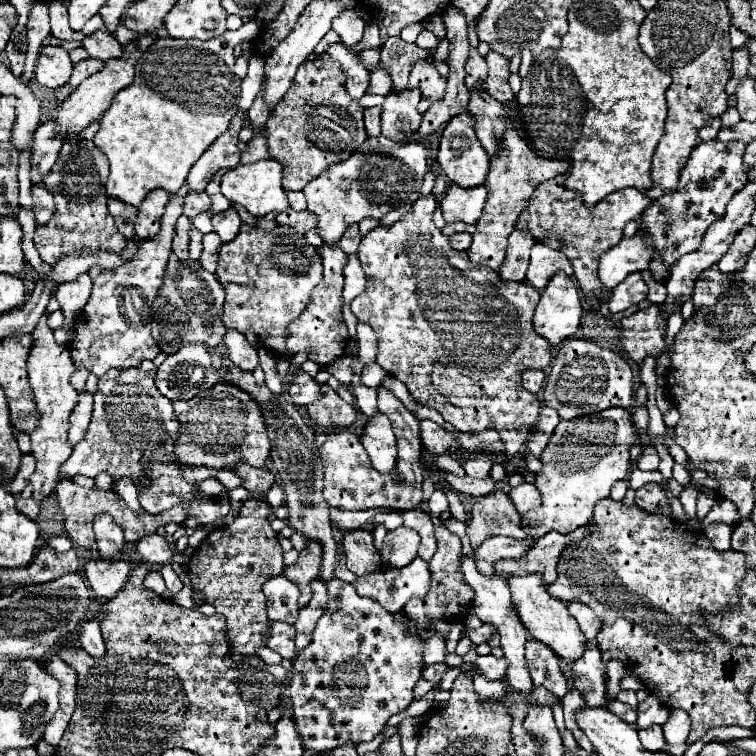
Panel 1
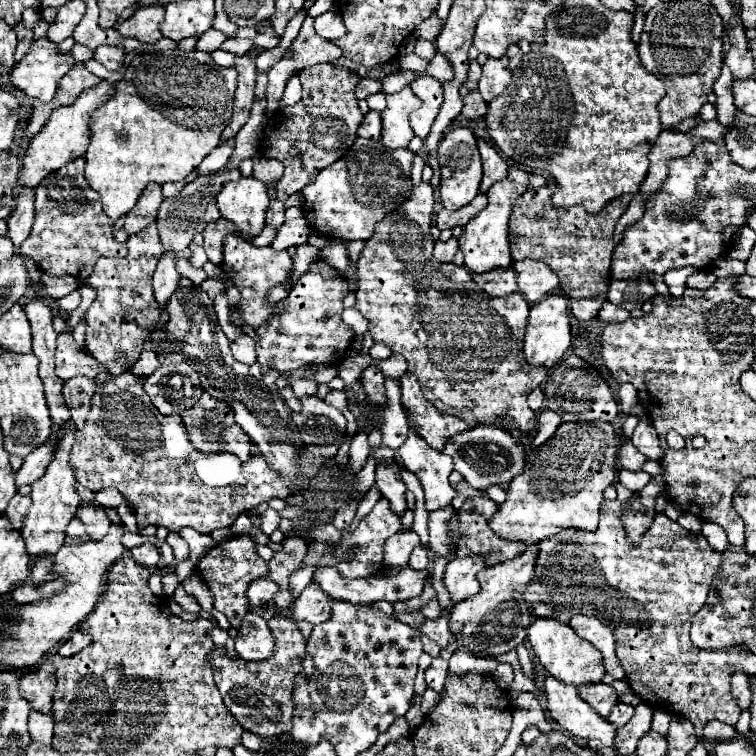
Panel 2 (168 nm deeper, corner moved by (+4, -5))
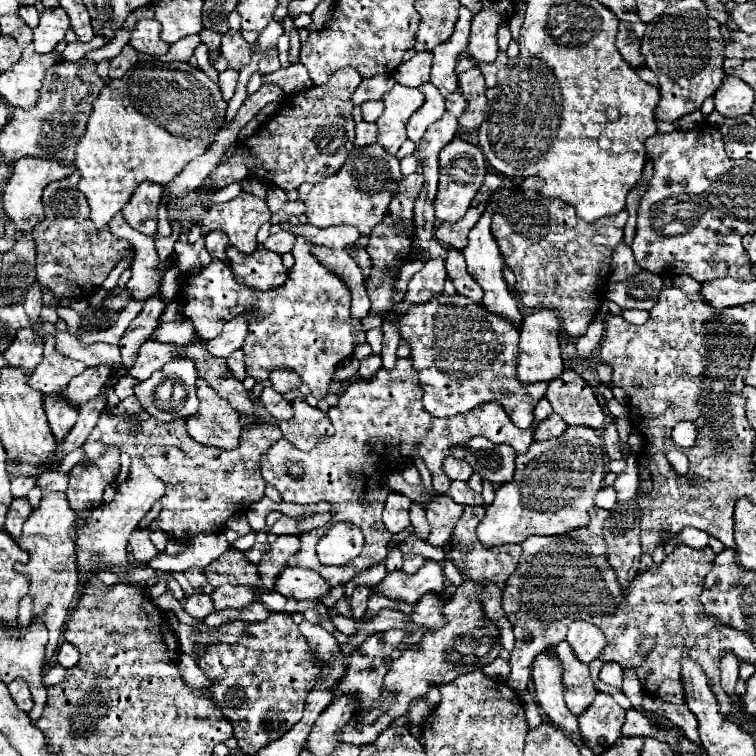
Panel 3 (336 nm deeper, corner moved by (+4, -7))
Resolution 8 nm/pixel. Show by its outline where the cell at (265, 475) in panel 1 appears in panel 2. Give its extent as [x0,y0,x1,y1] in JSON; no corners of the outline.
[70,371,292,533]

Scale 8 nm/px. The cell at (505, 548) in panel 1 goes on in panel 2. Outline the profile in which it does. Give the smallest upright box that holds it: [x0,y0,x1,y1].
[444,557,484,603]

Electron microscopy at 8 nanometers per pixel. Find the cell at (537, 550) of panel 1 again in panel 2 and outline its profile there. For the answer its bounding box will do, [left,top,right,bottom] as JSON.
[442,543,538,655]

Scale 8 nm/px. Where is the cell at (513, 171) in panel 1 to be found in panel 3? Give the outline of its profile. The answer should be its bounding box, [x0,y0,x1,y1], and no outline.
[462,189,522,329]

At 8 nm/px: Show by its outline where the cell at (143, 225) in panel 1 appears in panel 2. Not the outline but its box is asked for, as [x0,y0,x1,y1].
[124,183,162,235]

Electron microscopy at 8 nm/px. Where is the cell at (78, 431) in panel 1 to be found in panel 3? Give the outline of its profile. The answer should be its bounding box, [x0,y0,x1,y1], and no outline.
[66,365,112,405]

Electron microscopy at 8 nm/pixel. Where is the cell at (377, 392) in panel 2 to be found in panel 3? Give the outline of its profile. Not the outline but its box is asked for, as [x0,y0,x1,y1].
[358,353,382,379]

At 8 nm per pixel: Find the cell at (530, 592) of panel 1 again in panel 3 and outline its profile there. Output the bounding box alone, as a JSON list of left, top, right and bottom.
[550,641,596,717]

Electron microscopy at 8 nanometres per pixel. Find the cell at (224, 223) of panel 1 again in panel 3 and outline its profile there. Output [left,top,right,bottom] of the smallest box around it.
[206,231,228,263]

